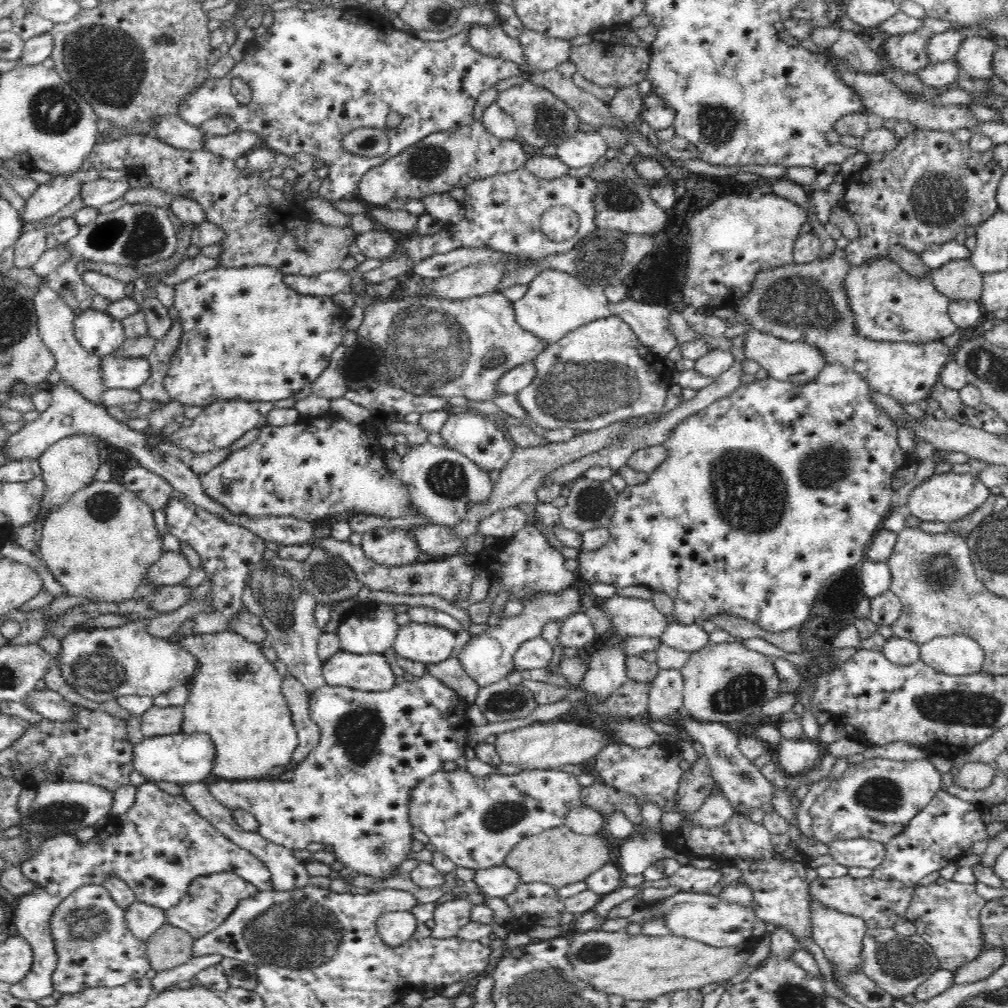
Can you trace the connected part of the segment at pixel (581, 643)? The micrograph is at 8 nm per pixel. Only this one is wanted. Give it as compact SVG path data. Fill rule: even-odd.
M584 609L564 619L560 632L560 644L564 649L574 648L578 649L578 652L588 652L598 644L599 640Z

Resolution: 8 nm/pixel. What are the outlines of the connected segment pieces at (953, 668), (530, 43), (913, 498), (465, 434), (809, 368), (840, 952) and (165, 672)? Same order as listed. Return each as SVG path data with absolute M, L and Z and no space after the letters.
M938 636L920 647L921 658L929 667L952 676L969 675L983 670L985 653L968 636Z
M523 26L519 30L519 41L526 48L529 72L546 72L570 61L573 46L568 40L554 38Z
M952 471L946 473L934 473L926 478L918 486L913 488L908 495L906 511L924 522L956 522L967 514L974 512L978 506L982 506L991 495L990 491L977 477L976 472L958 474Z
M471 412L449 413L447 421L439 432L446 440L449 448L464 453L470 460L473 460L482 470L502 470L505 462L512 456L510 441L504 437L502 422L494 417Z
M748 329L742 334L742 339L742 350L745 358L756 361L775 380L806 384L816 380L820 376L820 372L825 368L824 355L820 353L820 349L802 341L784 341L756 329Z
M814 901L810 902L813 922L813 940L823 950L829 960L833 974L838 980L849 977L852 973L863 972L863 940L868 928L860 917L833 911Z
M145 620L128 622L113 628L76 629L60 640L60 651L55 655L62 677L80 696L96 703L118 699L118 696L157 697L192 676L198 662L192 653L185 652L178 643L150 635Z

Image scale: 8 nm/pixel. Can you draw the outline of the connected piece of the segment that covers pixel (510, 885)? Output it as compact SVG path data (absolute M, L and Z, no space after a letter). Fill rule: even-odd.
M505 864L475 870L473 881L488 896L502 899L514 890L516 884L521 882L518 872Z

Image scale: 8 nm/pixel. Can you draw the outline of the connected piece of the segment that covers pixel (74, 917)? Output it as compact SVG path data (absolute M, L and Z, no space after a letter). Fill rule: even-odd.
M86 884L76 888L56 906L48 928L58 957L52 972L52 986L64 995L85 988L114 988L128 984L144 978L144 974L151 969L147 941L132 934L125 909L116 904L104 885Z

